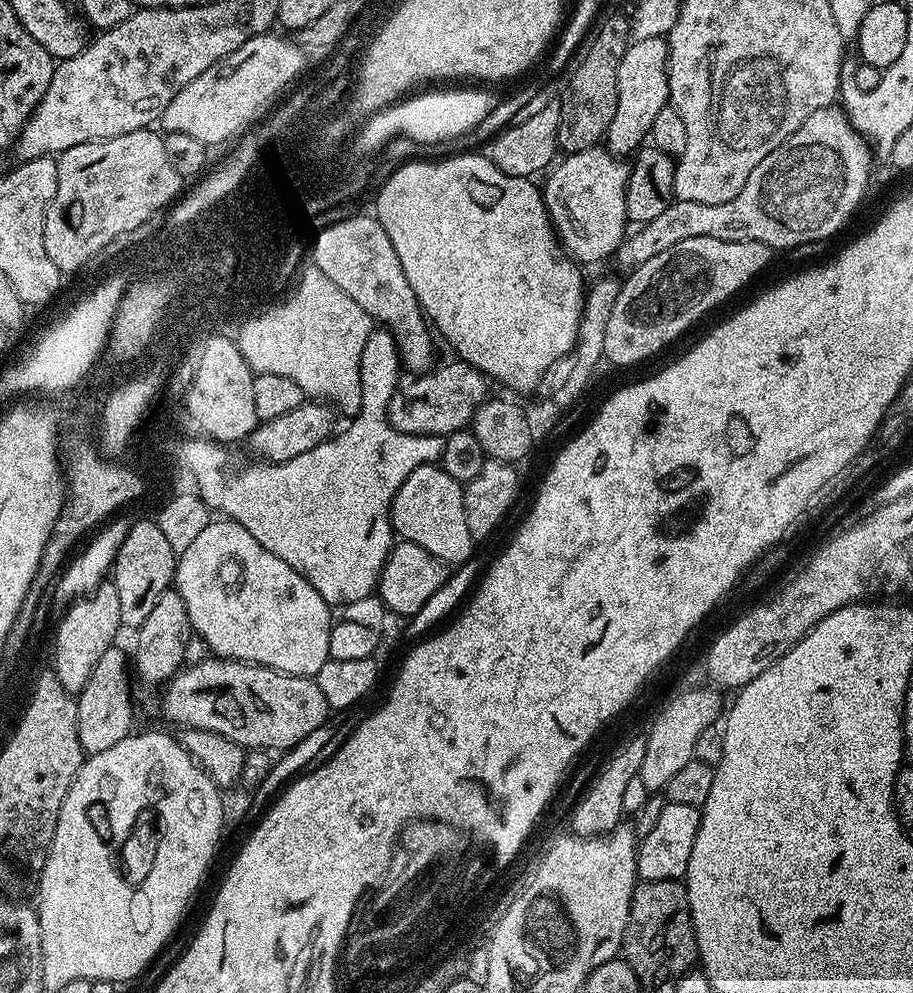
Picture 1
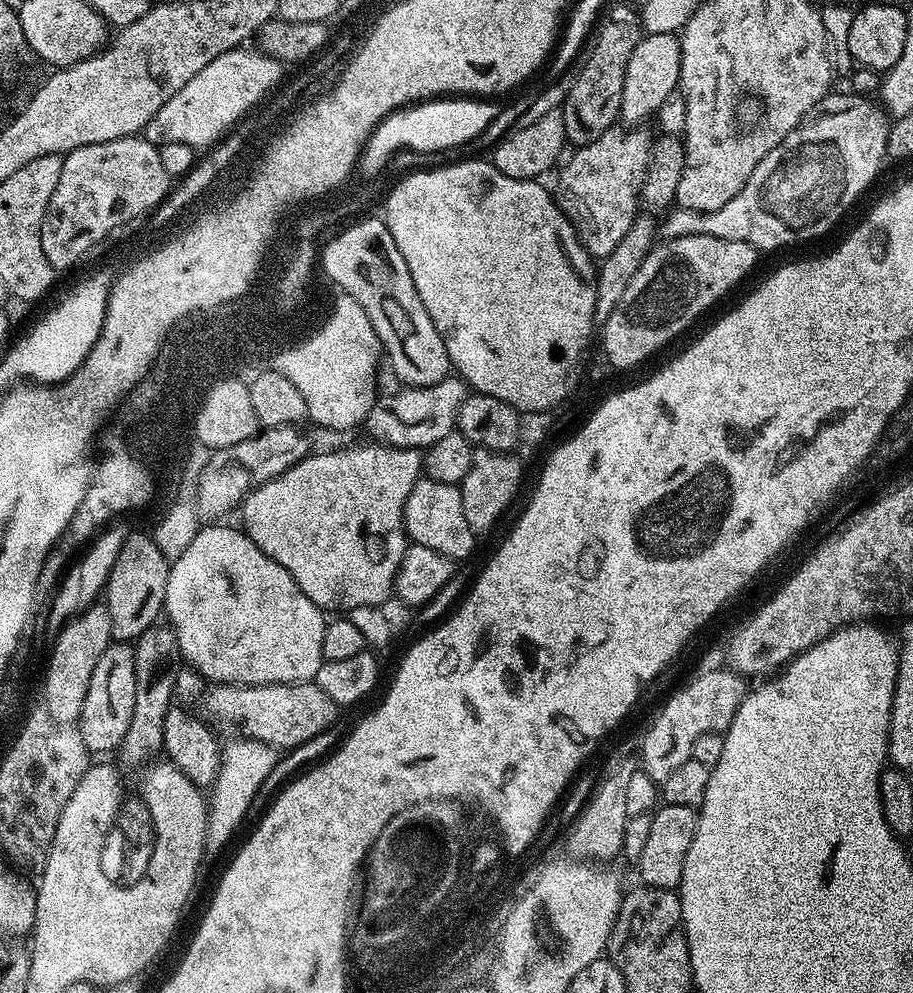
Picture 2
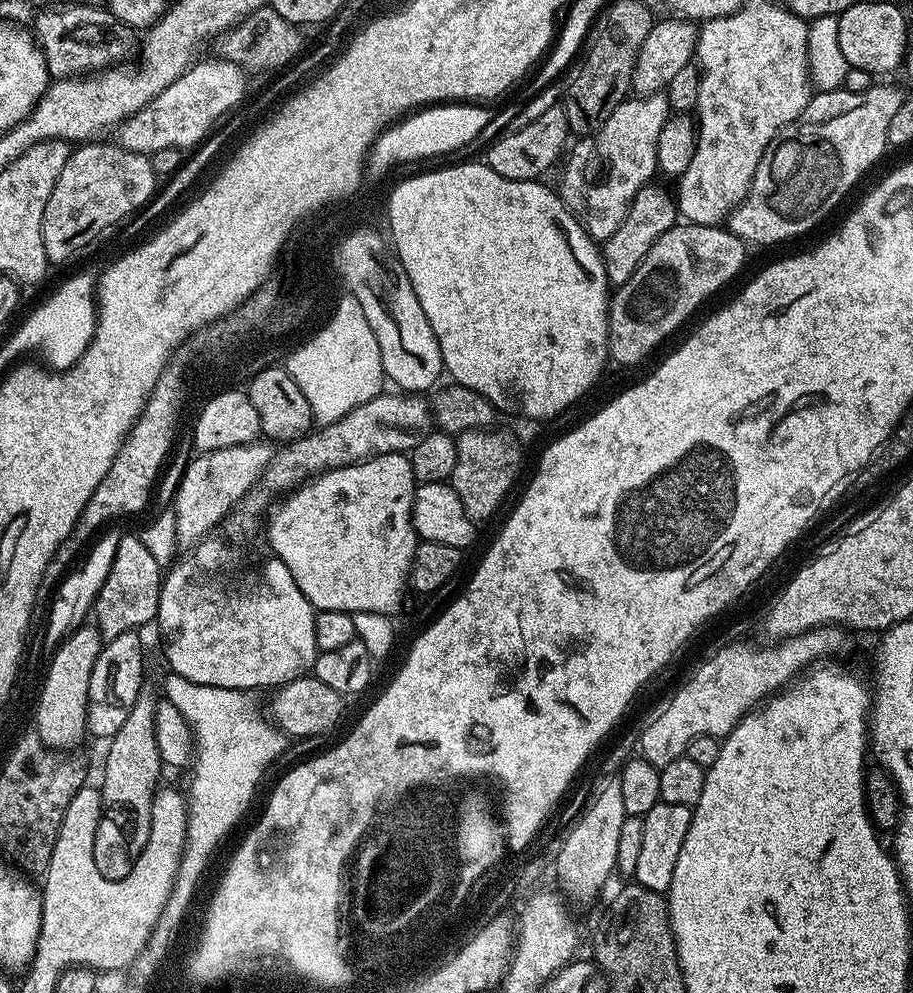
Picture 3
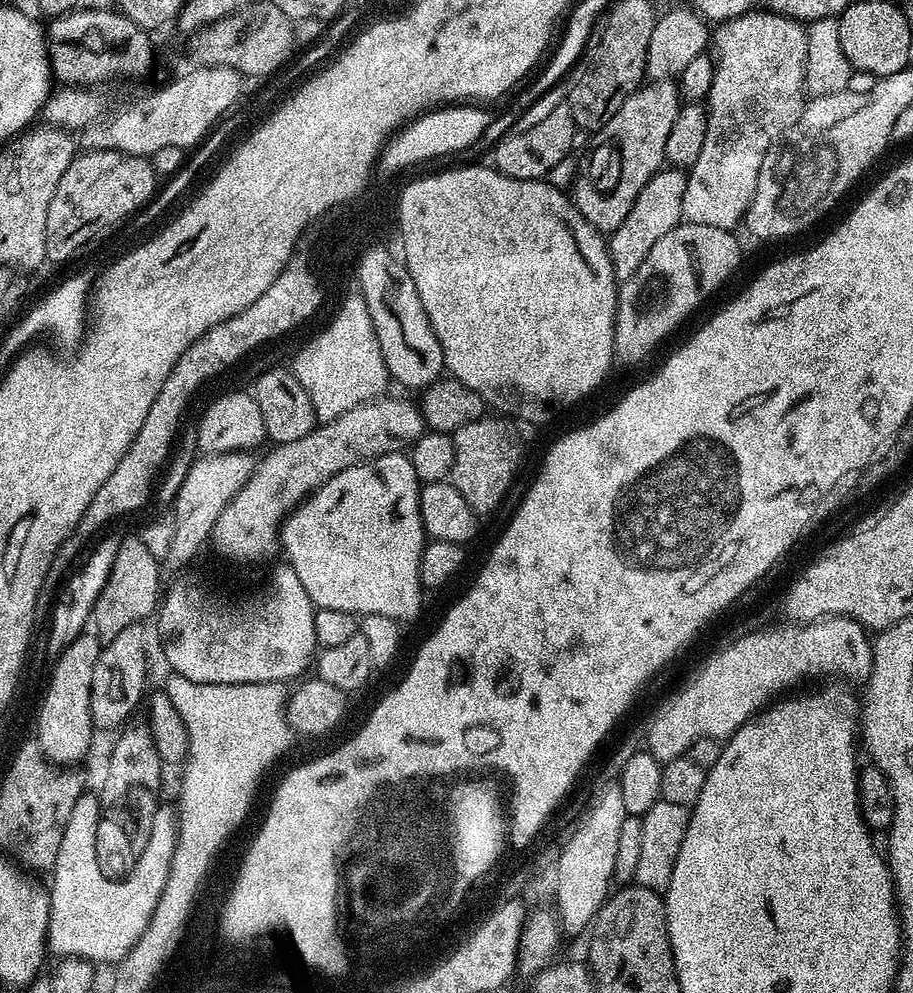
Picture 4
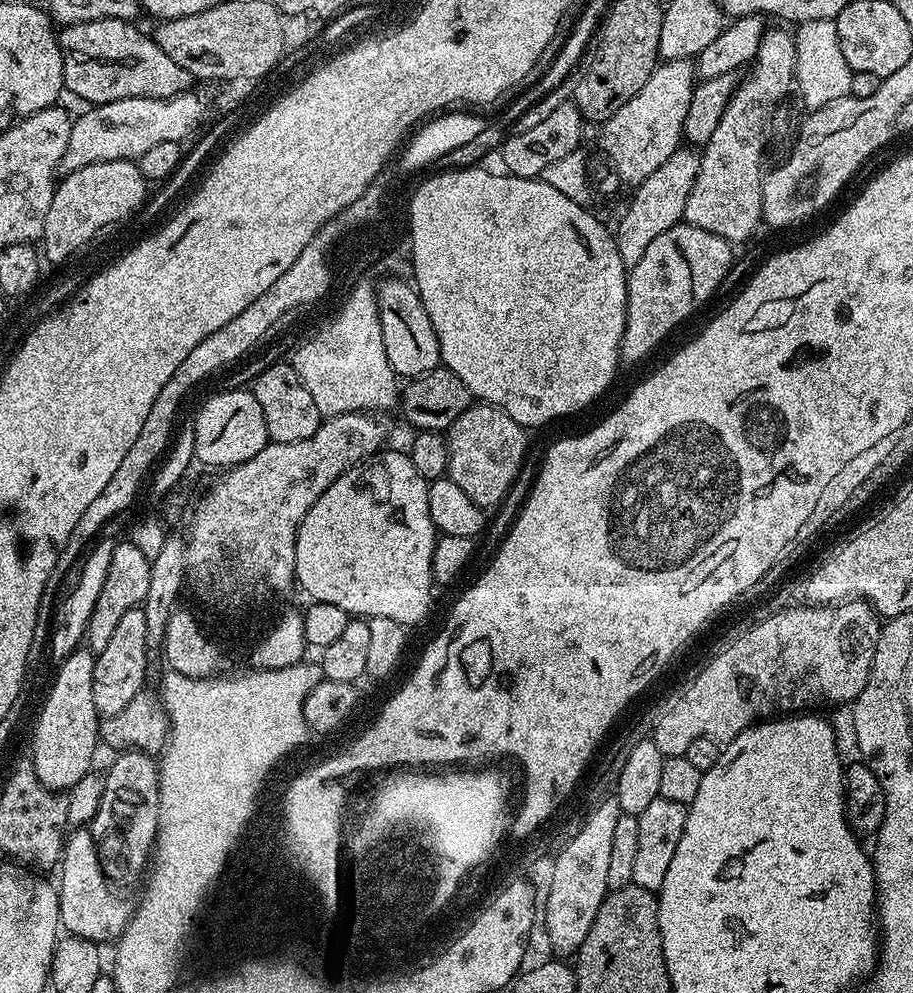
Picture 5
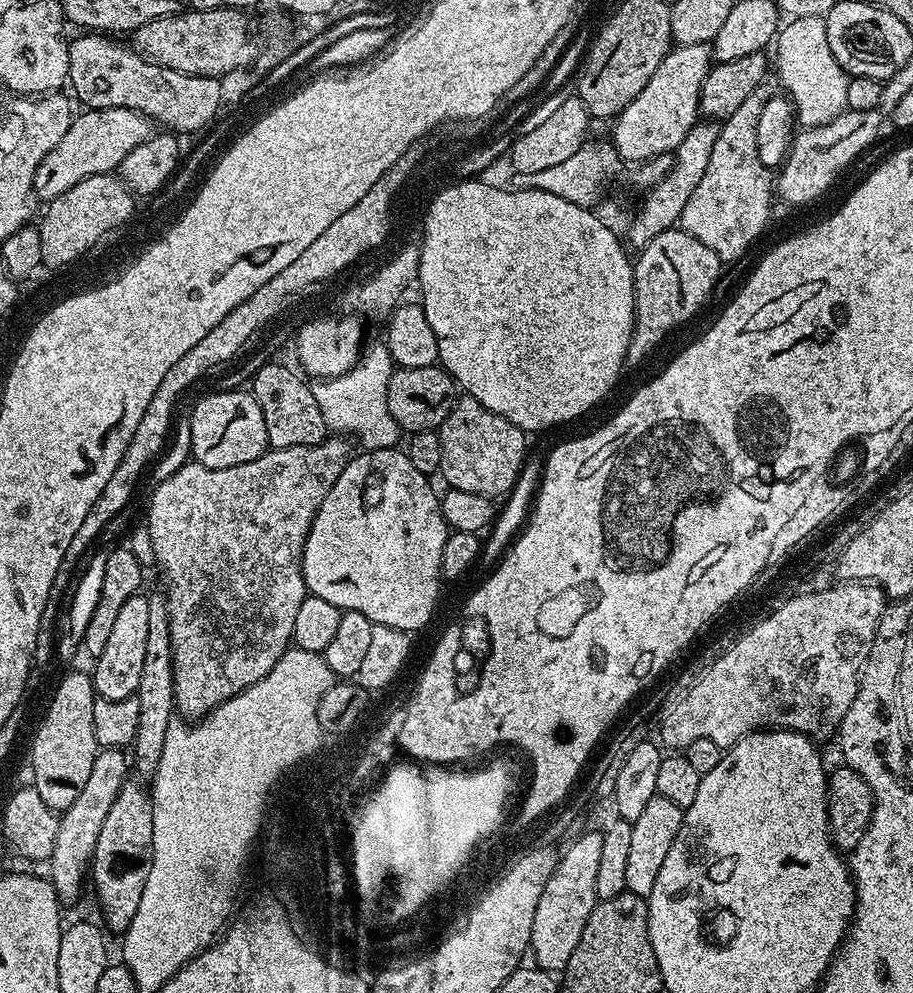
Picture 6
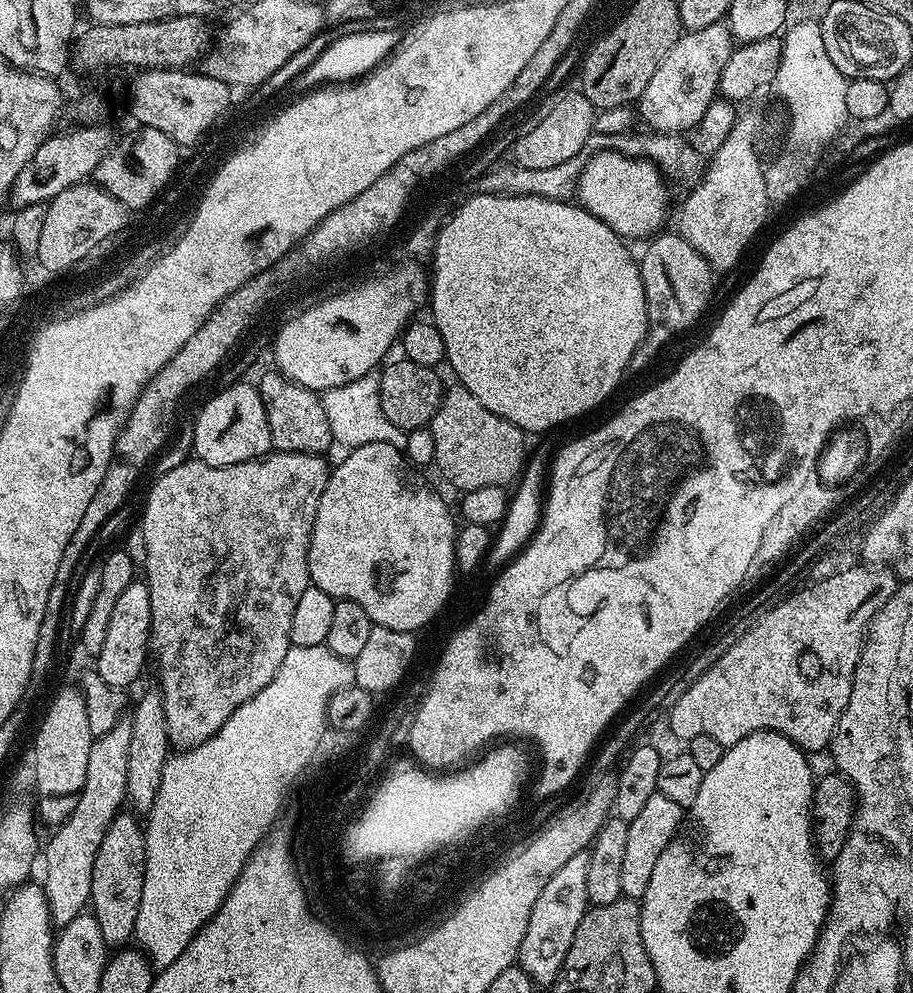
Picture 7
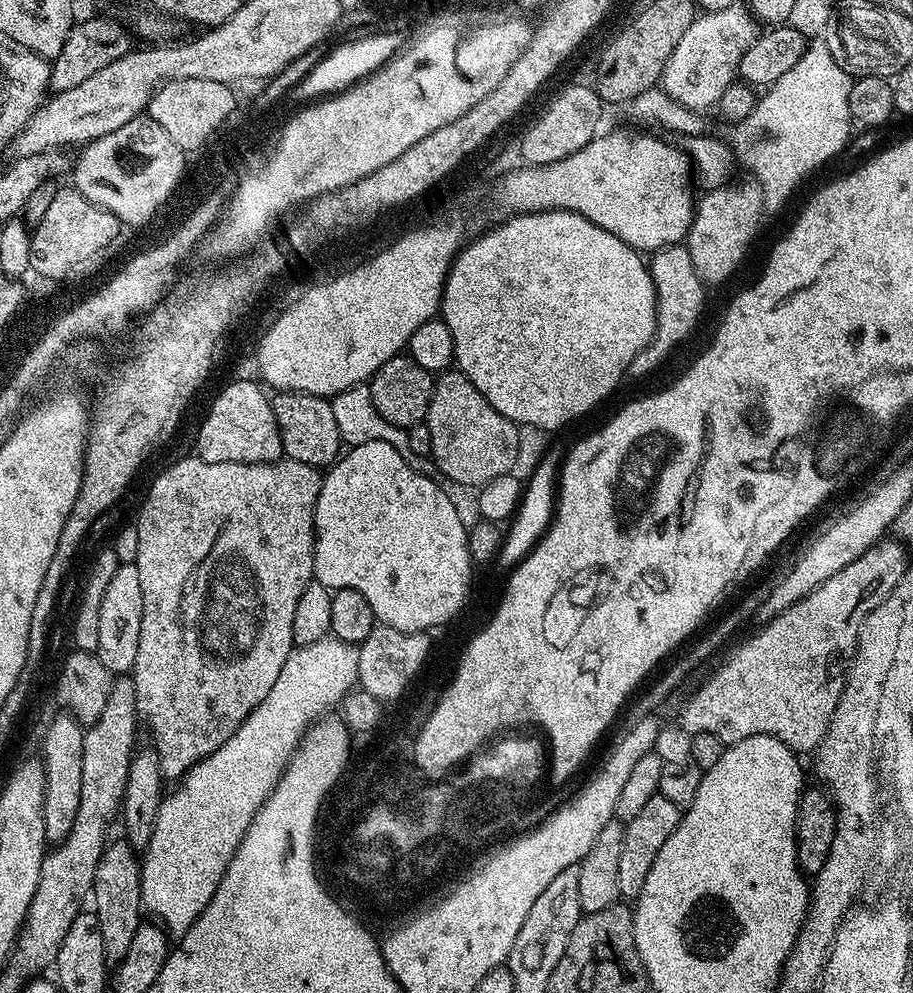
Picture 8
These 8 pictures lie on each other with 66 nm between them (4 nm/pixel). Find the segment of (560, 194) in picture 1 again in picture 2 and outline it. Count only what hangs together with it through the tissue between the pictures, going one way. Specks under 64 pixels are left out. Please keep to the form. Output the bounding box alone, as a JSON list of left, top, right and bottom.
[554,126,650,258]

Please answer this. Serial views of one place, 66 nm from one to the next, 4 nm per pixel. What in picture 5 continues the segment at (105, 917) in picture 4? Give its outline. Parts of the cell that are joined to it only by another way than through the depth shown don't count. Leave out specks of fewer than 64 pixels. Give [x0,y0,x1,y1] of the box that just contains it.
[58,826,130,942]

